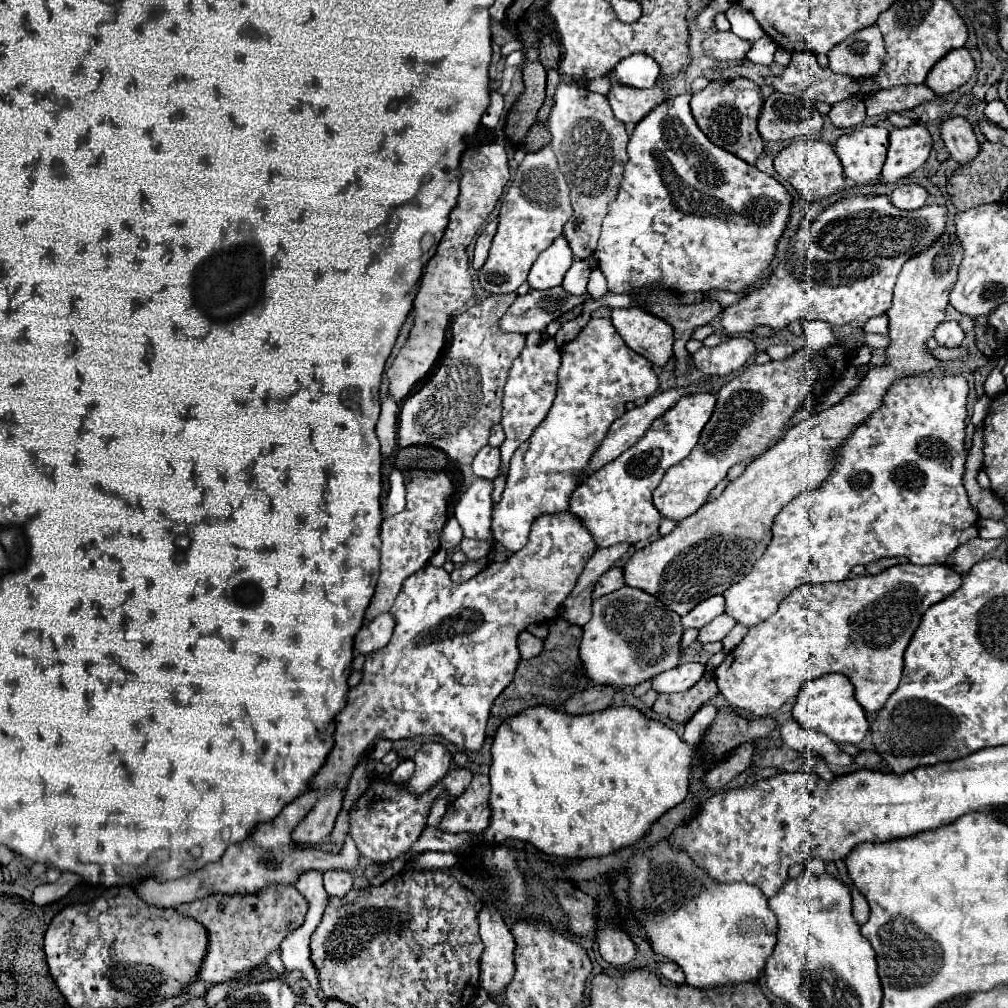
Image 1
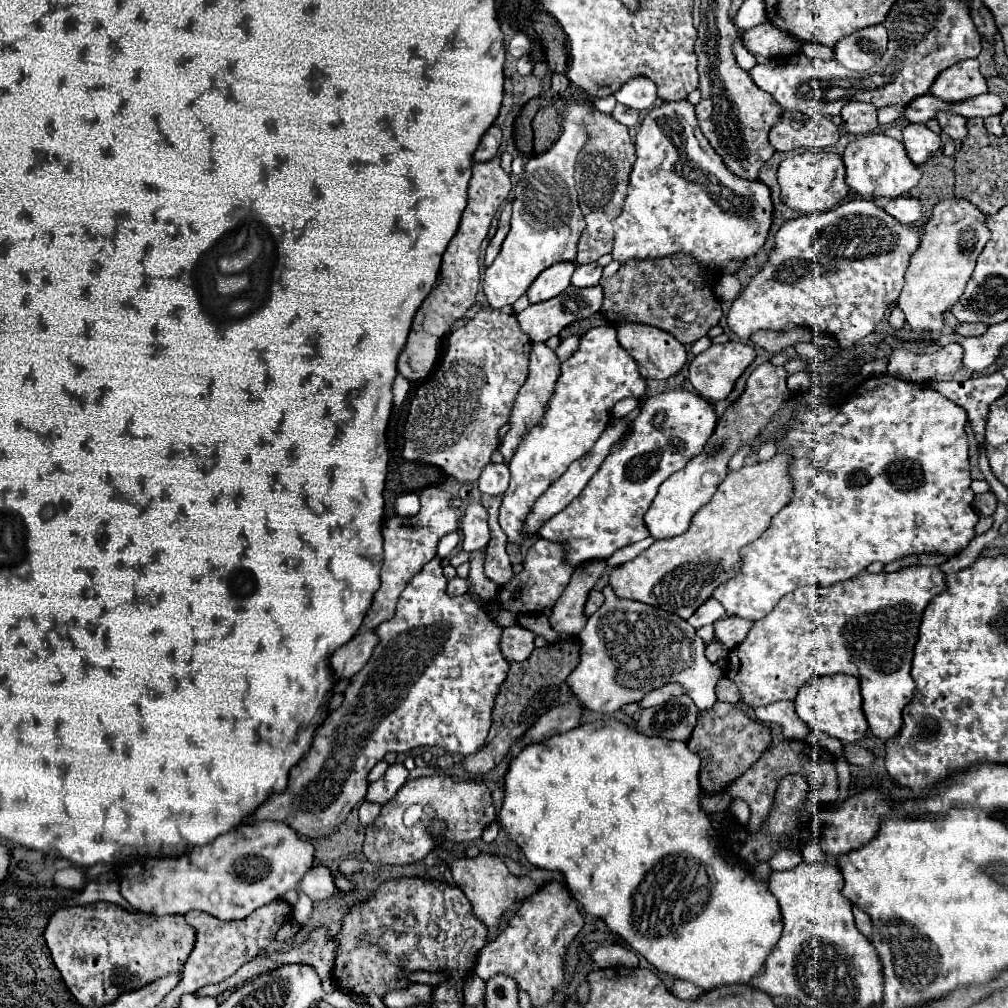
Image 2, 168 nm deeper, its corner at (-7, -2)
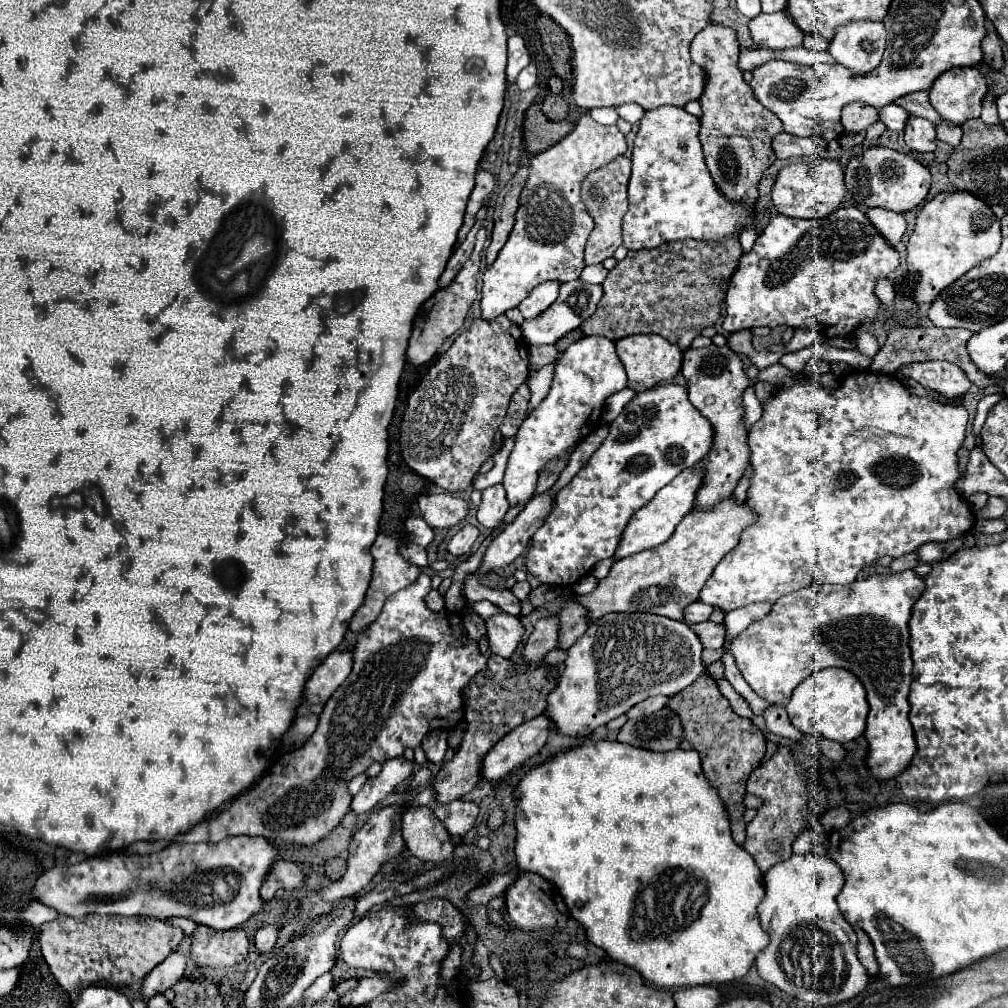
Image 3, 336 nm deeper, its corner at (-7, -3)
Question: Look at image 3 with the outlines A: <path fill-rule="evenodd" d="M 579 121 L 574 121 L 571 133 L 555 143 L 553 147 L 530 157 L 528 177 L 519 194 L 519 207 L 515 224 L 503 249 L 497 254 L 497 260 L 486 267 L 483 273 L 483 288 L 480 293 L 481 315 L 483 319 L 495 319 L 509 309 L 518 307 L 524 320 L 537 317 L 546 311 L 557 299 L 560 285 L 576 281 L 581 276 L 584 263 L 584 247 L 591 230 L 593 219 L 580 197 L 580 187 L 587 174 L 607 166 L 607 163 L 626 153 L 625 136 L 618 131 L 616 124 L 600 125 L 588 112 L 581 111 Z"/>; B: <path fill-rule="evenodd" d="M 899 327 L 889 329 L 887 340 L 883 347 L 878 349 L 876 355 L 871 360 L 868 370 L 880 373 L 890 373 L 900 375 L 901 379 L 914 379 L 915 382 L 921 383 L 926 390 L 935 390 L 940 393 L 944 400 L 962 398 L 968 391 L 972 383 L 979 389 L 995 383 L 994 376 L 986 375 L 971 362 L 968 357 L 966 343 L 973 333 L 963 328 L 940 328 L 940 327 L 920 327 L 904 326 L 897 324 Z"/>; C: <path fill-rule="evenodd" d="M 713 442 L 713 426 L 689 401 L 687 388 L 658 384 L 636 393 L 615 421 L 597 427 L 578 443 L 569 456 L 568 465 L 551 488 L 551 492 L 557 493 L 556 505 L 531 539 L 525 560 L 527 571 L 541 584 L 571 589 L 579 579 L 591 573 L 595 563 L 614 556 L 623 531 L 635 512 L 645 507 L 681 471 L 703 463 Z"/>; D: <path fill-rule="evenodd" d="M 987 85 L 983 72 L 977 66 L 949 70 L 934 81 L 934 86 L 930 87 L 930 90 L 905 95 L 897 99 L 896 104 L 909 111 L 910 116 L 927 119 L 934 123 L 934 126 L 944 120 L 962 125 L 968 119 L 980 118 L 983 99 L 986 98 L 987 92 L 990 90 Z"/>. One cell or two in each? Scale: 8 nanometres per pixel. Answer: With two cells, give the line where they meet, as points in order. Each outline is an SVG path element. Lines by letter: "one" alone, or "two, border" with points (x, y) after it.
A: two, border (562, 283), (553, 280), (540, 282), (518, 306)
B: two, border (896, 372), (902, 365), (906, 365), (909, 362), (940, 359), (953, 362), (972, 382)
C: two, border (610, 425), (608, 433), (590, 455), (586, 463), (557, 493)
D: two, border (928, 90), (930, 104), (944, 119)

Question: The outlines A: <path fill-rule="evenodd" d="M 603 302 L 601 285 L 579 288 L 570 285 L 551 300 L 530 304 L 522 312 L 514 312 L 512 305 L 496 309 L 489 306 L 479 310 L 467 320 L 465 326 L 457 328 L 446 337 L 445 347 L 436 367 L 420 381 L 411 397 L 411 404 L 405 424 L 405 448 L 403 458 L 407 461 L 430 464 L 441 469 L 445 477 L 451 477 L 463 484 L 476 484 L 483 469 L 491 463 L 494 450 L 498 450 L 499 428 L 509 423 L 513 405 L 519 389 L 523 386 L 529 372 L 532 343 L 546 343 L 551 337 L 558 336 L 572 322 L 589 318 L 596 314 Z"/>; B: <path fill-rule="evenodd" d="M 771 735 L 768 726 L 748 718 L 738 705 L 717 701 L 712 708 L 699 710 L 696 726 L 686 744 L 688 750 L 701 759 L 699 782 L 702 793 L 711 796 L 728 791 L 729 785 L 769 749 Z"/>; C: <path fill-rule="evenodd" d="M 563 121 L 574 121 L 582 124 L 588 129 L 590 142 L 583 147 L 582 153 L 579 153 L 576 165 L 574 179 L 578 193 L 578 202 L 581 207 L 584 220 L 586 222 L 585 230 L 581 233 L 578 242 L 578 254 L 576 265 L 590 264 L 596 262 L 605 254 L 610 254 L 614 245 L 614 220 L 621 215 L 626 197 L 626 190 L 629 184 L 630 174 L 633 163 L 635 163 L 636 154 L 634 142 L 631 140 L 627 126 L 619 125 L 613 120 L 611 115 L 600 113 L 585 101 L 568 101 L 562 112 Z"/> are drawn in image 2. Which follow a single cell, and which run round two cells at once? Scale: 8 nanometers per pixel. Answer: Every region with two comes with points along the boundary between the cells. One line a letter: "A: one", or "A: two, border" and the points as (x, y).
A: two, border (516, 313), (515, 316), (518, 324), (531, 343)
B: one
C: one

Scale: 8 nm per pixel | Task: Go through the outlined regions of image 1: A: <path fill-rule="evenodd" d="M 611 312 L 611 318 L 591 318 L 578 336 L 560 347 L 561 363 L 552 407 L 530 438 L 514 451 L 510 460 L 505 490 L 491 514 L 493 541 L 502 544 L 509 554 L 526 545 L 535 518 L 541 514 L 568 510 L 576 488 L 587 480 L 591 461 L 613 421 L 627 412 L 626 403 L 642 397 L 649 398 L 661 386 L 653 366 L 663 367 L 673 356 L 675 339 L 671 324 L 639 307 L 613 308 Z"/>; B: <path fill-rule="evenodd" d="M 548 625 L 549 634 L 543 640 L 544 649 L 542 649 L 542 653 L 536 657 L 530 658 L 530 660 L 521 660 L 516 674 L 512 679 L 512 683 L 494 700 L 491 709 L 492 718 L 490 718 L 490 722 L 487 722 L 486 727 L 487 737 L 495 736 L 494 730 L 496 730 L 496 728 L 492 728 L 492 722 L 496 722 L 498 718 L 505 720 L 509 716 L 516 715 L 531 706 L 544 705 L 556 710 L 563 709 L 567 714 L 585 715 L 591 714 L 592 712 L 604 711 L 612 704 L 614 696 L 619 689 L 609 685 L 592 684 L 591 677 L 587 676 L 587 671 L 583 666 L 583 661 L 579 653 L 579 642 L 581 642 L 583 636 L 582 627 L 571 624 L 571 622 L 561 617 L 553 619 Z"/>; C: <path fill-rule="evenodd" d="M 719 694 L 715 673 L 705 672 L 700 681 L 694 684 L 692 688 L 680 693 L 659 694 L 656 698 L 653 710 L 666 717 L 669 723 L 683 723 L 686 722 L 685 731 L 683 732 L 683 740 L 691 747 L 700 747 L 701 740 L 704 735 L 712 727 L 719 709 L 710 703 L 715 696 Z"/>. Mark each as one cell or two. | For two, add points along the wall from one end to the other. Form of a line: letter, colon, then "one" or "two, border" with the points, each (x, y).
A: two, border (611, 318), (610, 321), (613, 327), (623, 341), (639, 355), (643, 355), (653, 365)
B: two, border (591, 684), (588, 684), (581, 691), (577, 691), (562, 706), (563, 708)
C: two, border (709, 703), (705, 703), (686, 723)

